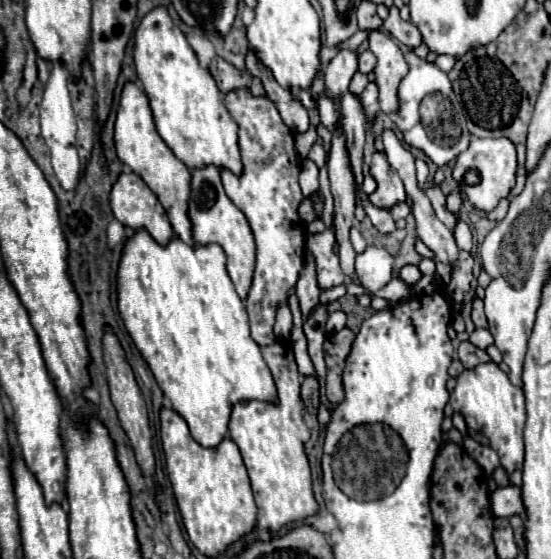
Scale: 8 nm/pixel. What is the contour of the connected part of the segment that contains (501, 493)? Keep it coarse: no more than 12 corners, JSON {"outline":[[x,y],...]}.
{"outline":[[517,486],[497,488],[491,510],[497,518],[523,514]]}

